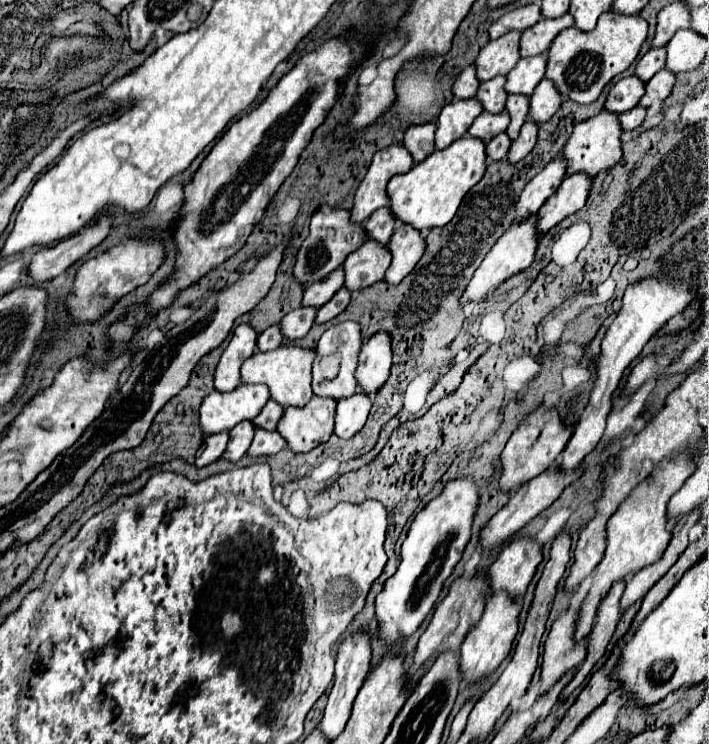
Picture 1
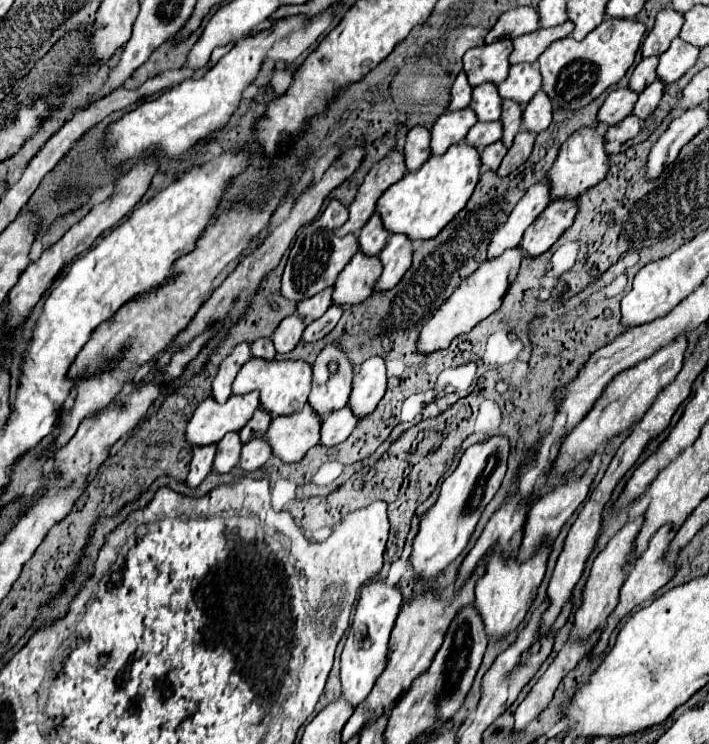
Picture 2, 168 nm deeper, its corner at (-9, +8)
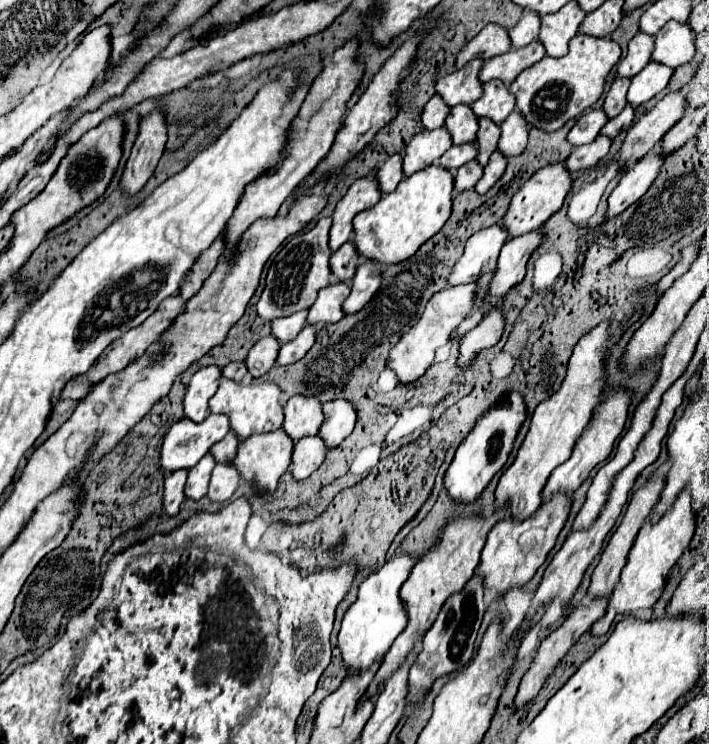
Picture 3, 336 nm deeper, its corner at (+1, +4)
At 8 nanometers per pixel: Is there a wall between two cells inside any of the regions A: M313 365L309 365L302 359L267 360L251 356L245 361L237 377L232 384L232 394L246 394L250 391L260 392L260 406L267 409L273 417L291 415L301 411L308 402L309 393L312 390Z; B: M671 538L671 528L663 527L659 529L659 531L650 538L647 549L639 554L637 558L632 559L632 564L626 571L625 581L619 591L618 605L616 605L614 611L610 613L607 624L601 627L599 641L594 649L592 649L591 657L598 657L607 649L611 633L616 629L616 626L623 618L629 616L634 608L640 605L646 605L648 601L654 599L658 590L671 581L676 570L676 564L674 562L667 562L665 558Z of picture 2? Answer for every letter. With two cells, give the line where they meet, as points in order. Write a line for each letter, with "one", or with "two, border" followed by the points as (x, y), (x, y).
A: one
B: one

